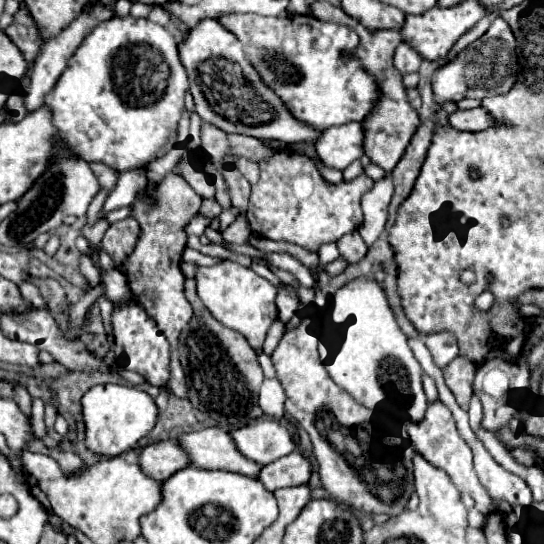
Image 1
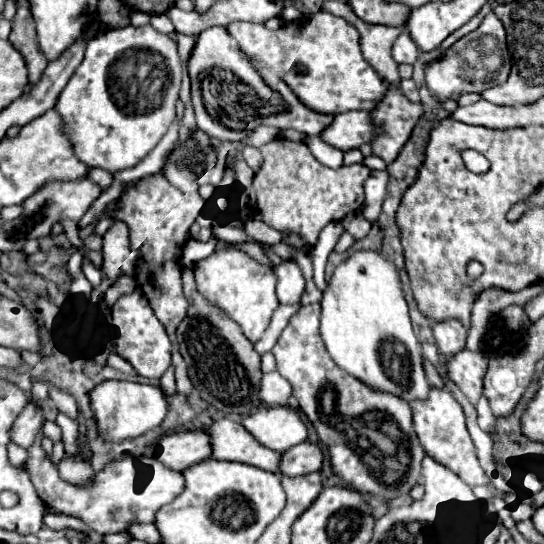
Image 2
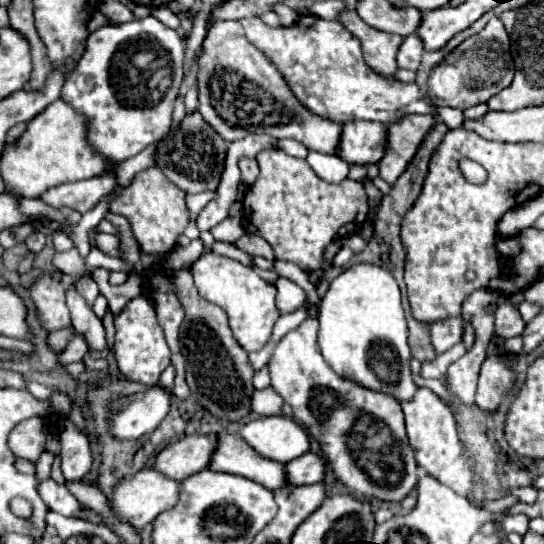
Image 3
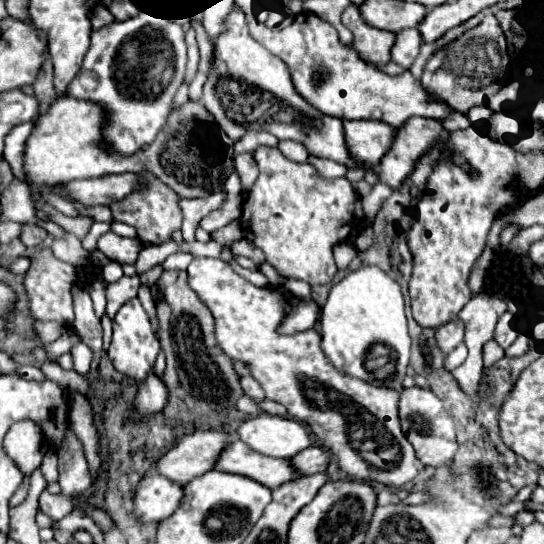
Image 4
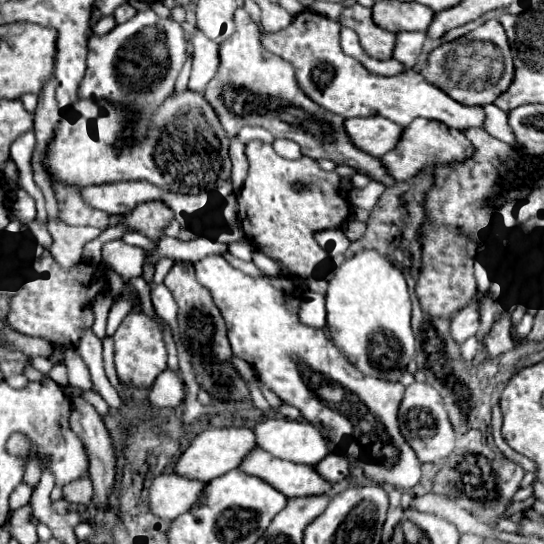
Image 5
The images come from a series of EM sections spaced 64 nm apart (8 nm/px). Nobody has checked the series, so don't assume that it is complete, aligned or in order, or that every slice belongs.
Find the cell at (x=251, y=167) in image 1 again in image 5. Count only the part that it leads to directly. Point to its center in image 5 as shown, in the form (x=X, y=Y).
(x=240, y=161)

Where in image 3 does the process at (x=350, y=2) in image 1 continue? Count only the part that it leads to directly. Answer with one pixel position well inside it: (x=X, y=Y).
(x=378, y=12)

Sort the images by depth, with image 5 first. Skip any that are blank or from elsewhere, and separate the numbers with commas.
5, 4, 3, 2, 1

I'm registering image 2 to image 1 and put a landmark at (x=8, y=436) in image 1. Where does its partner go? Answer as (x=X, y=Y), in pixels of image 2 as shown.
(x=6, y=429)

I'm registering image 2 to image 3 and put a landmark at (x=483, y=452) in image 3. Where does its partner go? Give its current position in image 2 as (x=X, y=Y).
(x=492, y=445)

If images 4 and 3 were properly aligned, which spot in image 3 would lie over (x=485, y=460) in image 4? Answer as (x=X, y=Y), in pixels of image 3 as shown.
(x=484, y=464)

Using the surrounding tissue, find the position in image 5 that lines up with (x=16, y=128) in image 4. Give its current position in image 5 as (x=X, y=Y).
(x=21, y=138)

